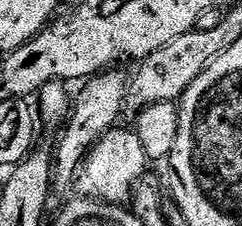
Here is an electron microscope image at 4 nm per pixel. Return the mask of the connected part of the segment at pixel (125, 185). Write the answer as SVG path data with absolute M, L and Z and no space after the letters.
M112 130L100 137L79 165L79 171L74 173L75 188L79 191L76 193L80 197L123 206L132 199L135 183L144 179L146 172L143 171L149 167L149 161L141 138L134 130L119 131Z

